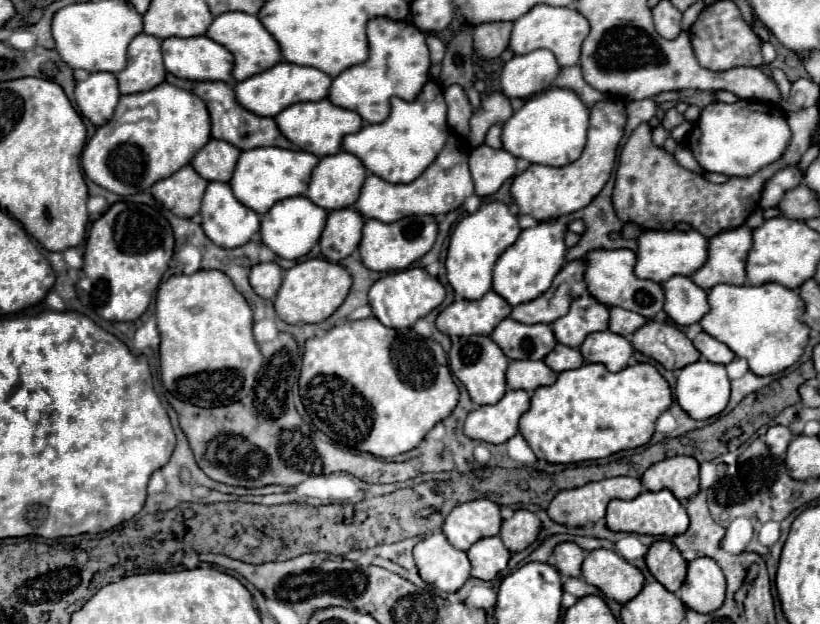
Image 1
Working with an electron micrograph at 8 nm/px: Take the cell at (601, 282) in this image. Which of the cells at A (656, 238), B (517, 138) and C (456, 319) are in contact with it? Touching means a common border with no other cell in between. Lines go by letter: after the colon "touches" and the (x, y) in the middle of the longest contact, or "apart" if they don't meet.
A: touches (641, 277)
B: apart
C: apart

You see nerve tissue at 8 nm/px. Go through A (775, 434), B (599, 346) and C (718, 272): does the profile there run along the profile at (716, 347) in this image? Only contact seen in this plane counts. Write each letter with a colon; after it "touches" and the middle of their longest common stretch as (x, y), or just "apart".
A: apart
B: apart
C: apart

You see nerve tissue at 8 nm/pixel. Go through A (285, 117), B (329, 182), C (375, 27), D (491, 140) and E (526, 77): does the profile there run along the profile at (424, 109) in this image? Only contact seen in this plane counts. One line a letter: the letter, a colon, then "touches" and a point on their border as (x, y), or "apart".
A: touches (350, 133)
B: touches (358, 159)
C: touches (398, 97)
D: apart
E: apart

